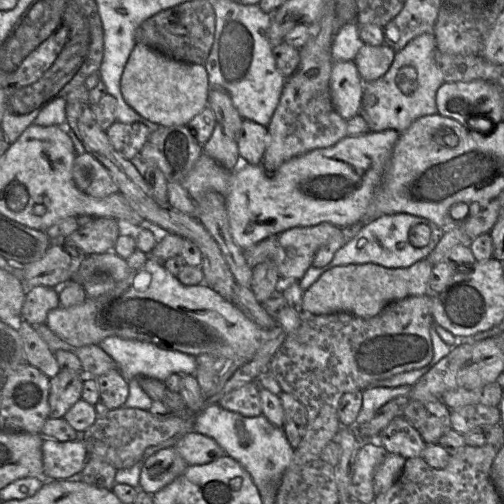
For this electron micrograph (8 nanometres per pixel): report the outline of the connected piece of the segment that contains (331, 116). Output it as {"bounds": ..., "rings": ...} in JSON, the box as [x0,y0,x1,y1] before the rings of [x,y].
{"bounds":[261,53,348,174],"rings":[[[329,53],[319,60],[317,69],[295,71],[288,78],[267,126],[269,140],[261,166],[268,174],[274,173],[284,162],[296,156],[333,146],[348,136],[347,120],[338,114],[331,100],[330,75],[333,63]]]}

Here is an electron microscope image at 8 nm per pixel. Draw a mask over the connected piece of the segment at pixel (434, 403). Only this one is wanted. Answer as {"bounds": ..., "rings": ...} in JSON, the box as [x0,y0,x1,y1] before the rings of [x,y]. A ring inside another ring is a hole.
{"bounds":[402,400,452,445],"rings":[[[408,400],[402,416],[415,428],[426,445],[437,444],[439,439],[452,430],[450,410],[439,400]]]}

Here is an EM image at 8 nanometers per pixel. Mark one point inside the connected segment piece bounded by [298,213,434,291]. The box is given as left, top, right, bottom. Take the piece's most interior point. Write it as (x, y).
(384, 241)

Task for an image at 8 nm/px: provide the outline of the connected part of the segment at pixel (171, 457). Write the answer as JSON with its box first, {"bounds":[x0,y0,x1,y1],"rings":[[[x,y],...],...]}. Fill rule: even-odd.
{"bounds":[138,447,188,495],"rings":[[[175,447],[161,449],[143,462],[138,489],[153,495],[173,482],[188,466]]]}

